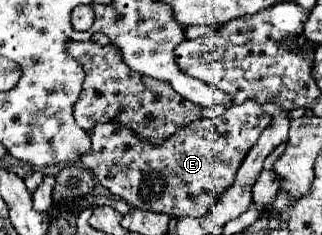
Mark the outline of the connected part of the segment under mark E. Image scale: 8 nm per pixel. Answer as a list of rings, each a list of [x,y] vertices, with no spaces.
[[[246,100],[246,104],[230,106],[220,118],[196,120],[194,124],[190,124],[190,128],[182,128],[182,132],[170,136],[170,140],[166,140],[162,146],[146,144],[144,140],[138,140],[138,136],[134,136],[134,132],[130,132],[128,128],[118,128],[118,124],[98,124],[98,128],[90,132],[92,152],[82,156],[80,162],[84,168],[94,172],[98,182],[108,188],[112,196],[126,200],[132,208],[164,212],[174,218],[208,216],[214,208],[214,202],[234,182],[234,176],[242,160],[246,158],[246,152],[256,144],[262,130],[270,124],[272,116],[266,114],[256,100]]]

